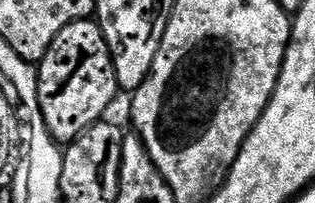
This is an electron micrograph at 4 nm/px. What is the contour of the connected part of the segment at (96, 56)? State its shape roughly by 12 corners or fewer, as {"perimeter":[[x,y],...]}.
{"perimeter":[[94,18],[37,65],[46,131],[72,143],[120,94]]}

